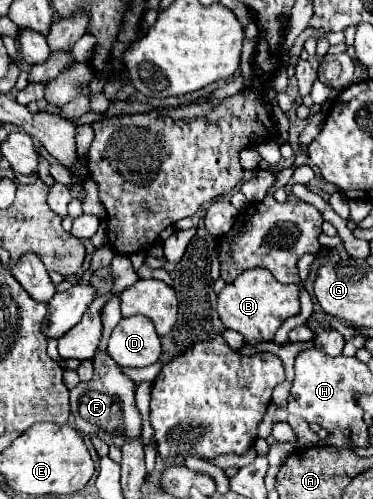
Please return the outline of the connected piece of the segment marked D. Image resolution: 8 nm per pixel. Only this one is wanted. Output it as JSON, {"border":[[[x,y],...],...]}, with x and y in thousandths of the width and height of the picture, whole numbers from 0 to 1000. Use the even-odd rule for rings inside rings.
{"border":[[[378,629],[324,637],[298,665],[287,709],[324,733],[383,737],[416,729],[432,713],[432,685],[410,645]]]}

